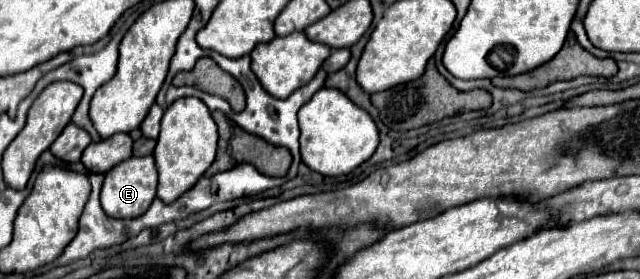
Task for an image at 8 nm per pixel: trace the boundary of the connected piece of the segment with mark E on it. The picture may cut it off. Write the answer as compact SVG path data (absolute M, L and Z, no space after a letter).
M131 156L105 174L101 190L101 206L111 218L137 218L147 212L157 190L157 168L153 156Z

